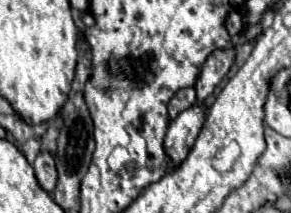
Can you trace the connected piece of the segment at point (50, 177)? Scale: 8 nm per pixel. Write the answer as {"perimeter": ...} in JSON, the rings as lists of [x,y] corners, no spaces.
{"perimeter":[[[41,151],[33,163],[37,179],[41,183],[41,187],[49,193],[53,193],[55,185],[57,185],[57,169],[55,169],[55,159],[49,151]]]}

